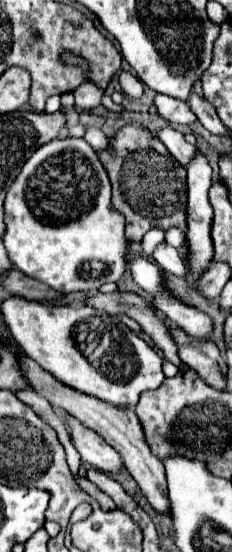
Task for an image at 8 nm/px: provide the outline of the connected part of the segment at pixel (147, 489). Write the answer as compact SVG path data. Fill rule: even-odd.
M21 357L21 365L23 365L23 375L31 383L31 387L35 391L39 391L41 395L45 395L53 407L61 407L67 413L75 413L75 417L79 417L79 421L83 421L89 429L95 429L123 457L123 463L125 463L127 471L137 481L137 485L139 485L141 493L147 497L149 505L157 513L163 513L163 515L171 517L171 513L169 513L169 497L167 497L165 467L163 467L163 463L157 457L151 455L151 449L149 449L149 445L147 445L147 441L143 437L143 427L141 427L137 415L131 409L115 409L113 405L103 405L103 403L95 401L95 397L79 395L79 393L67 389L63 383L55 381L55 377L47 375L45 369L41 369L35 361L31 361L27 357Z

